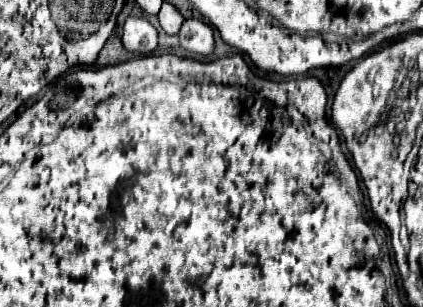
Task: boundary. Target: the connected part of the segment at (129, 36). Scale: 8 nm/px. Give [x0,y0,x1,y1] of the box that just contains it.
[123,17,157,55]

